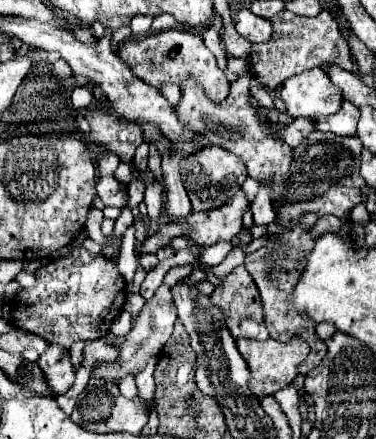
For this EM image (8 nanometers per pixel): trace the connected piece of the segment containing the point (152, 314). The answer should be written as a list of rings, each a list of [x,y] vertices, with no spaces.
[[[160,284],[160,288],[156,290],[154,298],[148,300],[148,304],[146,304],[146,306],[142,308],[142,312],[136,316],[134,326],[132,326],[132,330],[126,334],[124,344],[116,346],[116,348],[120,350],[120,362],[122,362],[122,368],[120,368],[120,370],[112,370],[112,366],[96,368],[96,370],[94,370],[94,376],[110,378],[110,380],[114,380],[114,382],[118,384],[120,378],[122,378],[124,374],[136,374],[136,372],[140,370],[140,366],[144,366],[146,358],[158,354],[160,348],[168,342],[168,338],[172,336],[172,328],[174,328],[176,318],[178,318],[178,316],[176,316],[176,306],[174,306],[174,300],[172,300],[170,286]]]

